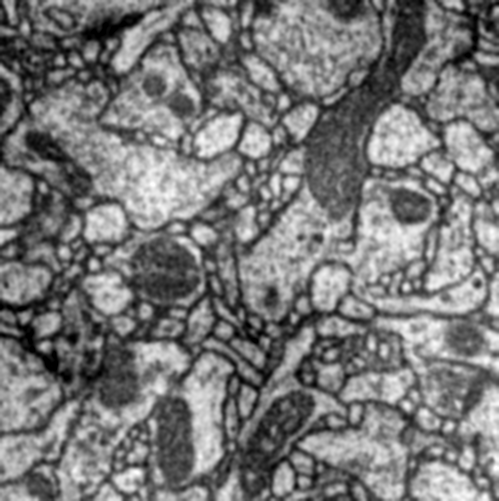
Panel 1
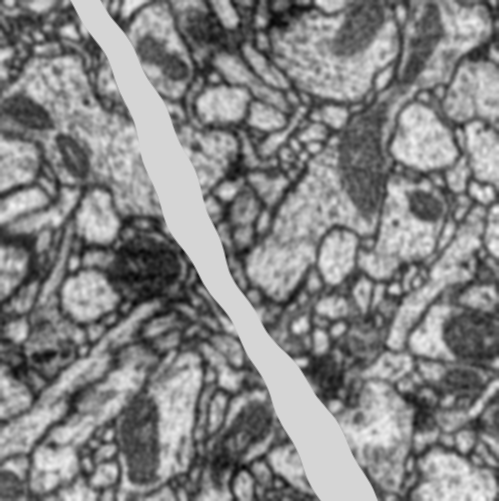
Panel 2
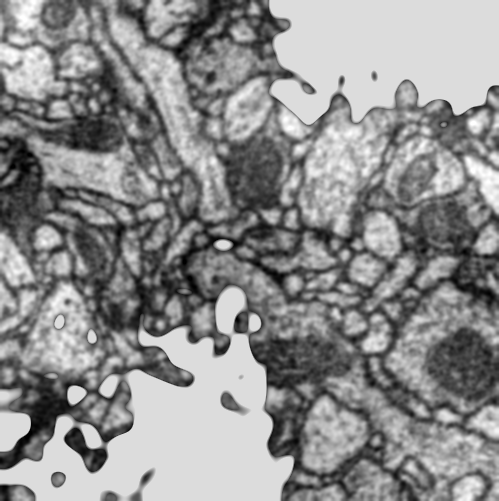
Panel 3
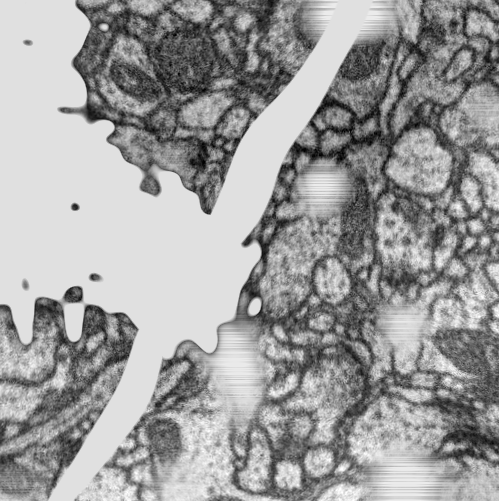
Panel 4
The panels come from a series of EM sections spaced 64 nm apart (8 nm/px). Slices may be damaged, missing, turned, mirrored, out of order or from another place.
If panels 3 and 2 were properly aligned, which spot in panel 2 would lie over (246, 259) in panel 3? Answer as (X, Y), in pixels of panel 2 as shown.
(272, 227)

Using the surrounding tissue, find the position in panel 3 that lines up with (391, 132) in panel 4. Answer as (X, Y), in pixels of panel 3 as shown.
(361, 402)

